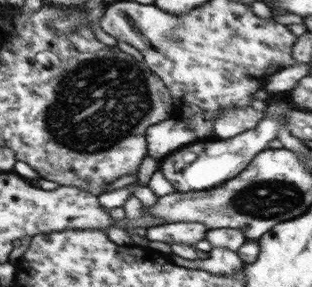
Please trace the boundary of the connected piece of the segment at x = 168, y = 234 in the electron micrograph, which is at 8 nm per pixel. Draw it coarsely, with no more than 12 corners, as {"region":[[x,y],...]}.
{"region":[[168,223],[148,227],[149,241],[193,246],[205,239],[206,224]]}

